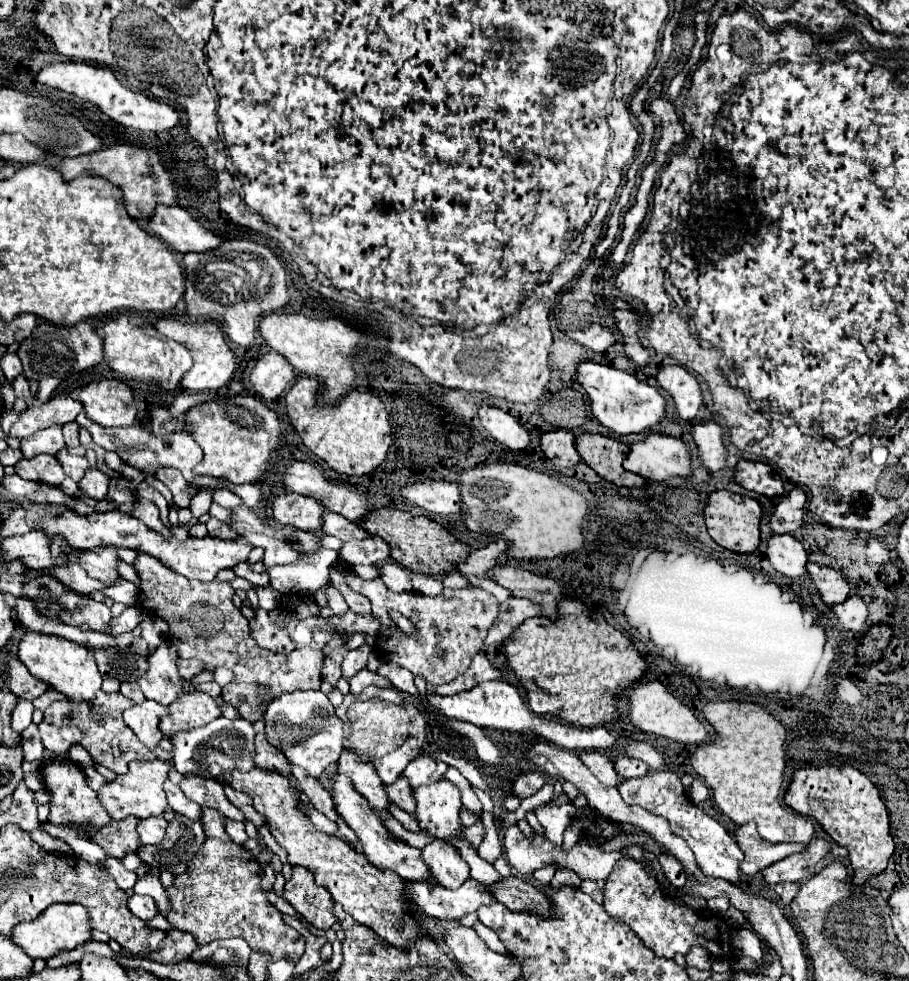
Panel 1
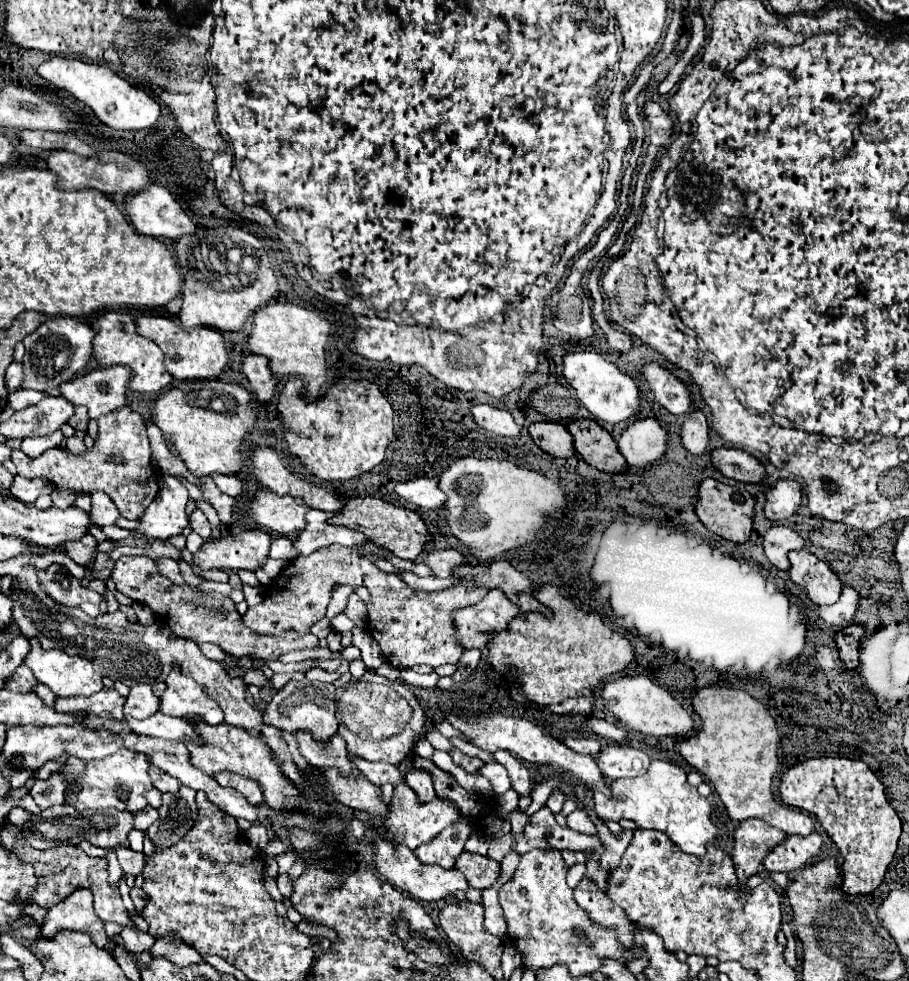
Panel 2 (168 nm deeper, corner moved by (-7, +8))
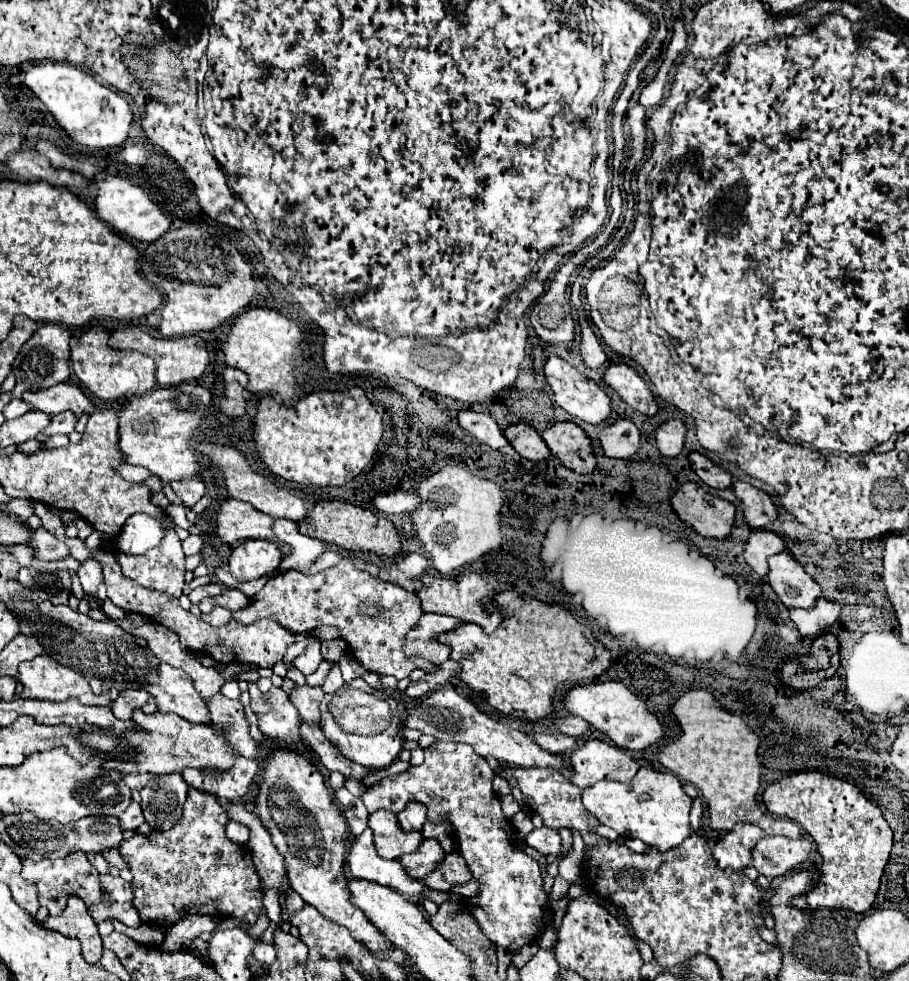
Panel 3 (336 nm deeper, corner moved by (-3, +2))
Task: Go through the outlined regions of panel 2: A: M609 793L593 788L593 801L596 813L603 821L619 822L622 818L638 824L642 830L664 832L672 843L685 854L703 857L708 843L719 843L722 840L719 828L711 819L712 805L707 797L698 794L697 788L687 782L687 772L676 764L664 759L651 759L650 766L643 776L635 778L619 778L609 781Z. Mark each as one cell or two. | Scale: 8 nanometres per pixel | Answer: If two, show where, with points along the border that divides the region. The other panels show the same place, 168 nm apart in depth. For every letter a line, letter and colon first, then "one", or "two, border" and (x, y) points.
A: one

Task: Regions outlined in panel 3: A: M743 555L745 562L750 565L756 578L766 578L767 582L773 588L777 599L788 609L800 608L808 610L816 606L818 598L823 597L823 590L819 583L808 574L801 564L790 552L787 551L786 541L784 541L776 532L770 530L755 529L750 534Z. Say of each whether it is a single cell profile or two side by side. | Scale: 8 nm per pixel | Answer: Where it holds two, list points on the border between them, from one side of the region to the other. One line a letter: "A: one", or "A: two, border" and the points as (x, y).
A: two, border (786, 551), (774, 553), (767, 560), (768, 571), (766, 577)

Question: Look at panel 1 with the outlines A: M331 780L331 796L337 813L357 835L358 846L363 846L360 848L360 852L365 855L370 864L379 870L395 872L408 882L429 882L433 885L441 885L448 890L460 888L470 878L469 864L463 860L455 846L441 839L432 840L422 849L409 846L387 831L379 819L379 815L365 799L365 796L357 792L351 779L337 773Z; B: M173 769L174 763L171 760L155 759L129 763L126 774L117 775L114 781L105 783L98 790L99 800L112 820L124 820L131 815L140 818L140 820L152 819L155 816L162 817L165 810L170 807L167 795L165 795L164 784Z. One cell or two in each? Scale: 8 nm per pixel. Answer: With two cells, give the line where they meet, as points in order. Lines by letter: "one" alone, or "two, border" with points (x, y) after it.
A: two, border (421, 849), (420, 857), (438, 884)
B: one

